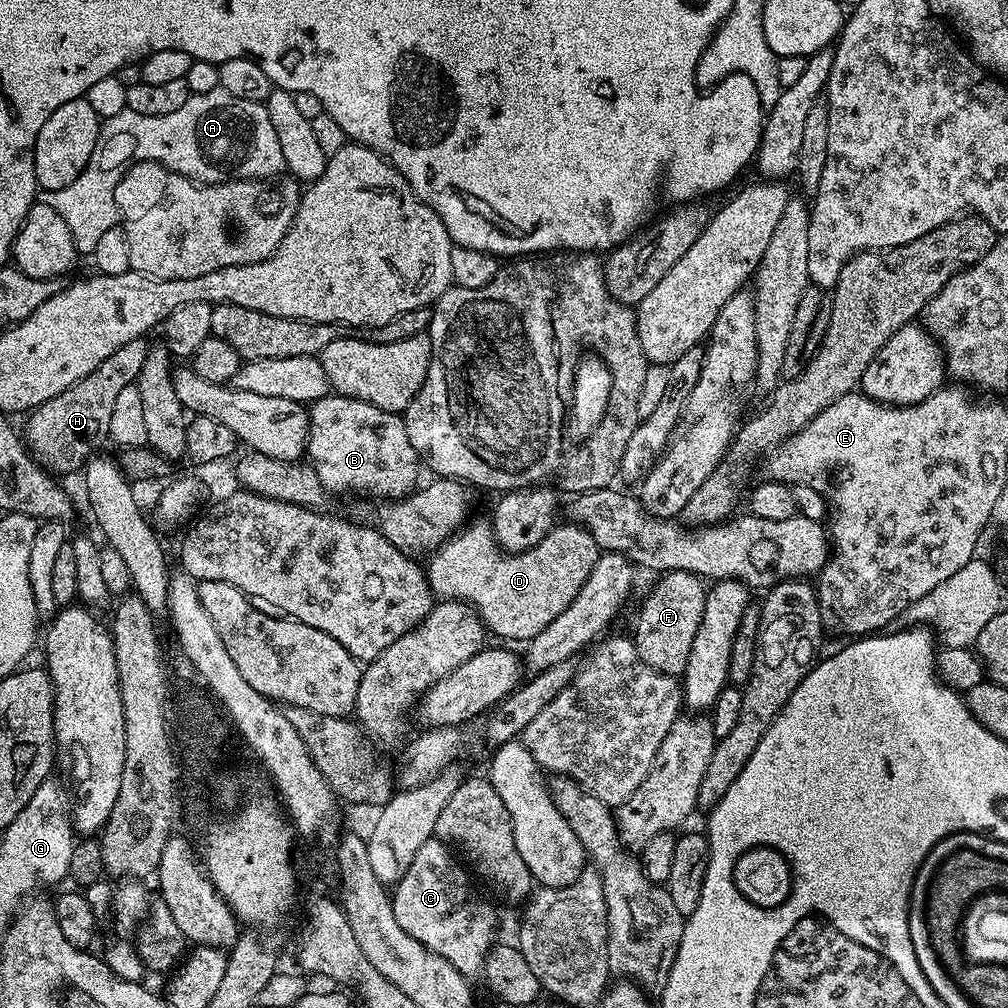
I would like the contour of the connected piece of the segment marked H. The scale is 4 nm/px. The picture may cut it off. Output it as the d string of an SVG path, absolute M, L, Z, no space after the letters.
M144 338L126 342L126 346L114 350L114 354L110 354L102 366L90 370L86 378L74 382L74 386L62 390L62 394L50 398L50 402L42 402L27 413L28 425L22 428L23 439L29 453L49 473L79 473L99 449L96 447L109 439L110 414L114 411L114 402L123 388L136 383L142 362L146 362L148 357L149 347L149 341Z

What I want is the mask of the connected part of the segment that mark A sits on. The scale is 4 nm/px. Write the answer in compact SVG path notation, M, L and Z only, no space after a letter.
M215 88L210 90L210 94L198 94L197 96L189 95L186 102L182 102L182 106L178 106L178 110L174 110L174 114L162 114L161 116L151 116L150 114L134 114L125 110L120 114L105 119L99 125L97 134L97 145L94 146L94 152L90 156L90 160L86 162L85 168L76 181L70 183L70 186L65 186L60 190L53 192L41 191L38 196L39 203L46 206L54 206L54 210L58 210L58 214L62 214L66 226L70 226L70 234L74 238L74 246L77 253L90 254L94 250L94 246L98 246L98 241L101 240L102 234L106 234L106 230L117 227L118 213L115 206L114 192L118 182L125 174L126 169L135 164L137 161L152 161L167 168L169 173L185 177L189 180L200 181L206 184L223 184L225 180L272 180L279 177L285 171L284 159L282 158L282 146L278 146L278 138L274 135L274 126L270 126L270 114L264 108L263 104L258 102L246 102L246 98L234 98L234 94L226 94L226 90Z

